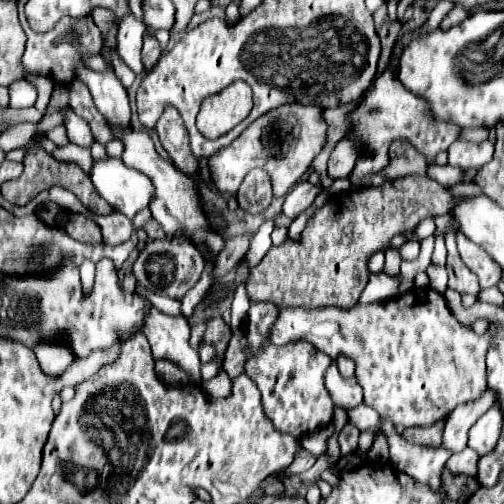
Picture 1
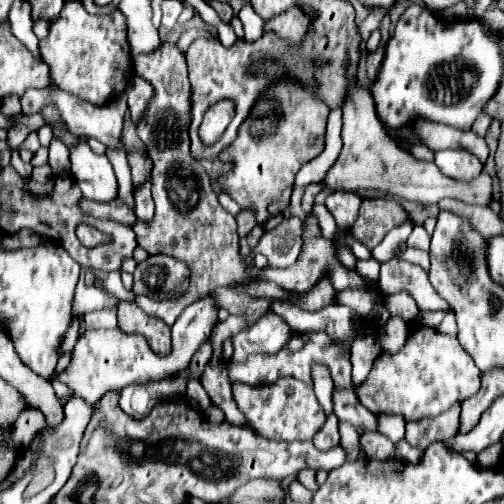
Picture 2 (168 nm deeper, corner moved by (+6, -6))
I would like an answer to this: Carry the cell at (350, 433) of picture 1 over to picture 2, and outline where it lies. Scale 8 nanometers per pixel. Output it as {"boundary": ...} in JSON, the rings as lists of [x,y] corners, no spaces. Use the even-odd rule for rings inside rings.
{"boundary":[[[326,415],[326,421],[324,421],[324,425],[316,431],[316,435],[314,435],[314,445],[318,447],[318,449],[322,449],[322,451],[328,451],[328,449],[332,449],[332,447],[336,447],[338,443],[340,443],[340,435],[338,435],[338,431],[336,431],[336,427],[338,427],[338,419],[336,419],[336,415]]]}

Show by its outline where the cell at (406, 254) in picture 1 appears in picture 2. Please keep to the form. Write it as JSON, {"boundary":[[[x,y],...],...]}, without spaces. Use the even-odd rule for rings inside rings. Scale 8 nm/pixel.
{"boundary":[[[368,259],[368,261],[356,261],[356,273],[360,277],[364,277],[366,281],[376,281],[378,279],[378,271],[380,271],[380,263],[376,263],[374,259]]]}

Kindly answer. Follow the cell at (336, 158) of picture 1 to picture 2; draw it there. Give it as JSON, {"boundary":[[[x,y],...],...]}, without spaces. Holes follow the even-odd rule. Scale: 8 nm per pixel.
{"boundary":[[[352,77],[352,83],[348,83],[342,111],[344,111],[344,125],[342,125],[344,147],[342,147],[340,157],[336,159],[336,163],[332,165],[332,169],[328,171],[324,179],[324,185],[328,189],[332,191],[376,189],[376,191],[394,193],[402,199],[416,201],[416,203],[438,203],[440,199],[450,197],[450,199],[458,199],[468,205],[490,205],[490,201],[494,199],[492,177],[486,171],[482,171],[476,179],[468,183],[460,183],[460,181],[446,179],[444,175],[440,175],[434,163],[416,161],[410,153],[398,149],[390,133],[384,129],[384,125],[380,125],[370,91],[360,87],[354,77]]]}

